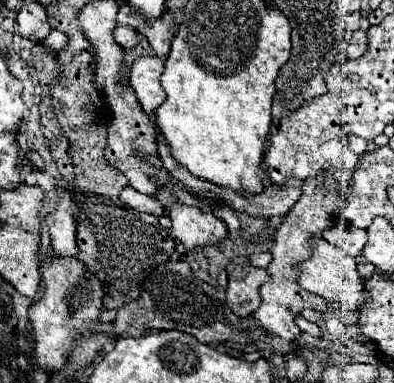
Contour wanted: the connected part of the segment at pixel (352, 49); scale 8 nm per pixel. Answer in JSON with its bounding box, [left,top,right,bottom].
[347,30,369,58]

